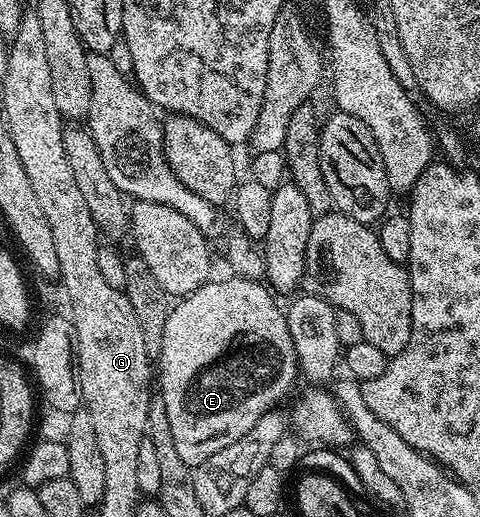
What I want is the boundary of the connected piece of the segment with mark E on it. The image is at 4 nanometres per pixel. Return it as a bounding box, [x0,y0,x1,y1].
[160,278,300,469]

